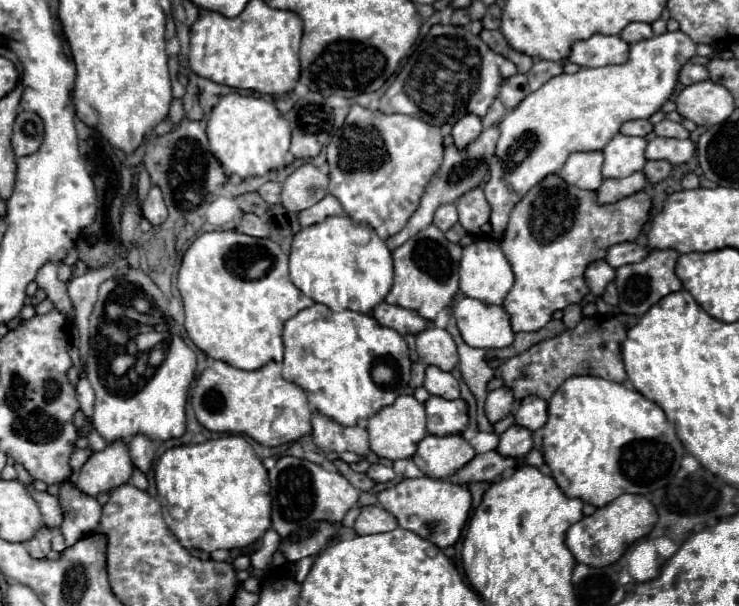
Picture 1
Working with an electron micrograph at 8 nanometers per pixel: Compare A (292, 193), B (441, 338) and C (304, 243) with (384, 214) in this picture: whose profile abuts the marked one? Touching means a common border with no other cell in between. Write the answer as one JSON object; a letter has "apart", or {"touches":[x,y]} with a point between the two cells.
{"A":{"touches":[328,184]},"B":"apart","C":{"touches":[376,233]}}

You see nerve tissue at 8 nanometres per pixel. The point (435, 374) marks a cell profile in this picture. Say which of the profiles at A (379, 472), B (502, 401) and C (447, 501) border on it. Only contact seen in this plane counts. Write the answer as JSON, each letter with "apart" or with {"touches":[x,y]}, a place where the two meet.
{"A":"apart","B":"apart","C":"apart"}

